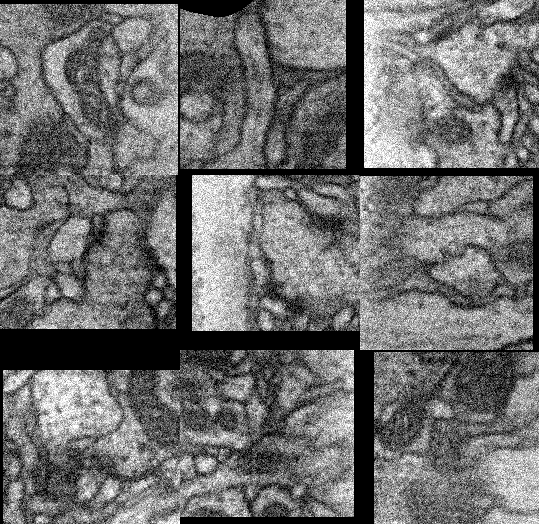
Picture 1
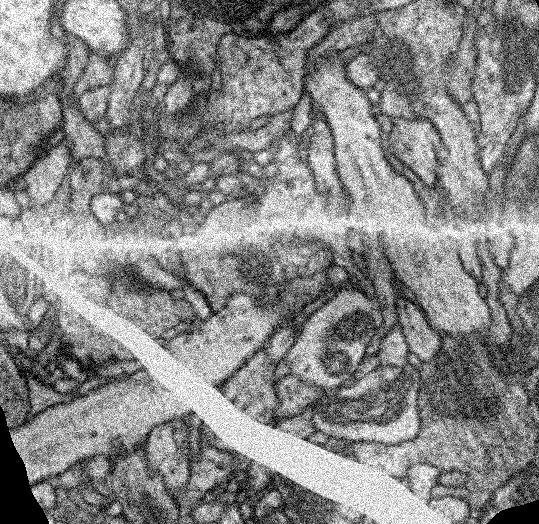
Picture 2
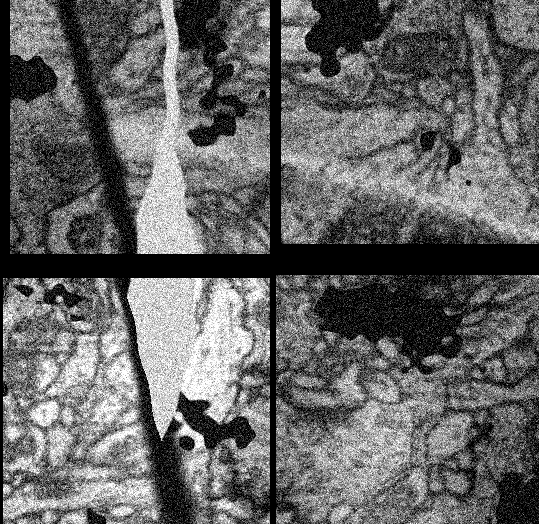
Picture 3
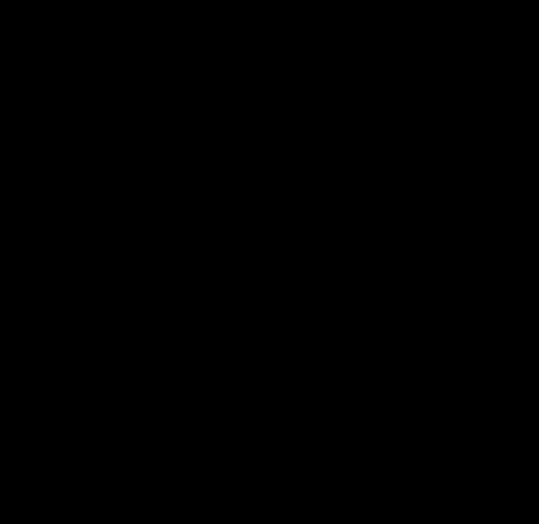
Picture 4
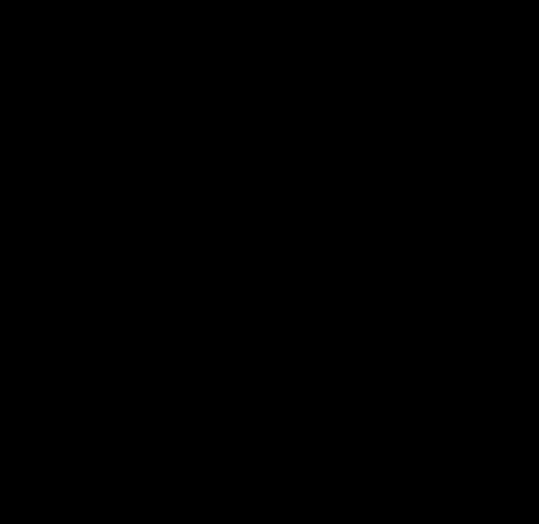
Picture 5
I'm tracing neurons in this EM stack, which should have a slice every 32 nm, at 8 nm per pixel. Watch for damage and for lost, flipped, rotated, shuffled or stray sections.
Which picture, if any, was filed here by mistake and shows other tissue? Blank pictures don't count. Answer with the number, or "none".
none

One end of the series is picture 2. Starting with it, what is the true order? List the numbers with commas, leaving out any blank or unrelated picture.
2, 1, 3

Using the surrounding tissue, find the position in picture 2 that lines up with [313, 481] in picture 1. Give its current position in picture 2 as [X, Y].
[119, 490]

